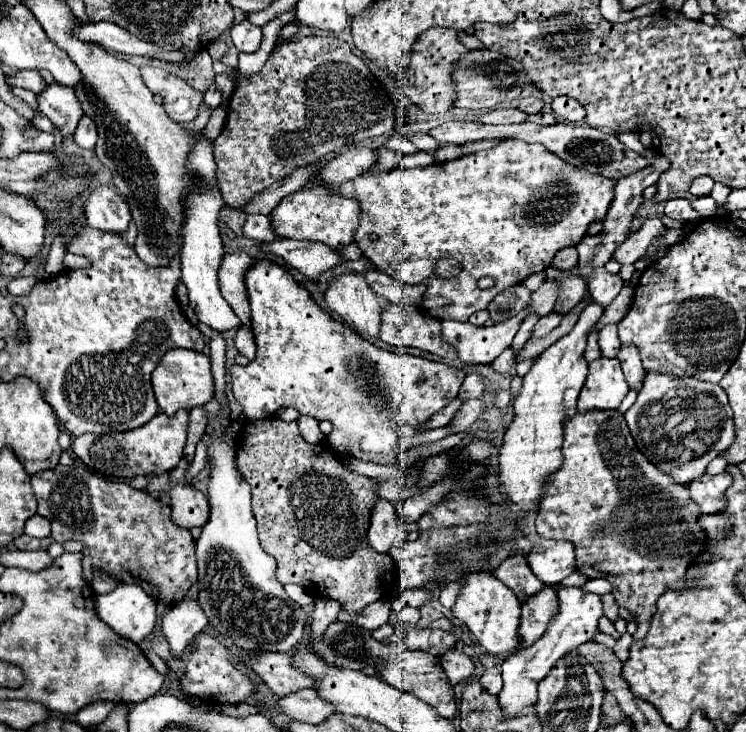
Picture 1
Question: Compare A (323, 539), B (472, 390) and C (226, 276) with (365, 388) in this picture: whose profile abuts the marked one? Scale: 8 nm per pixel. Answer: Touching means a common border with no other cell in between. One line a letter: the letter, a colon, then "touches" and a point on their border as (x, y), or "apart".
A: touches (258, 418)
B: touches (461, 384)
C: touches (247, 294)

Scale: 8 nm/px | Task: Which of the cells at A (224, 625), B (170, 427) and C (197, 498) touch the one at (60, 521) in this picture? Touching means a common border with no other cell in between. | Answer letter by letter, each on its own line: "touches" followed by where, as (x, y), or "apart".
A: touches (196, 561)
B: touches (106, 477)
C: touches (175, 522)

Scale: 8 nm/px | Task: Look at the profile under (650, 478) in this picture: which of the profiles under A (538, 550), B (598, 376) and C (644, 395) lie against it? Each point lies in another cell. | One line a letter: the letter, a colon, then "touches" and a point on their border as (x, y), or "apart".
A: touches (565, 540)
B: touches (597, 410)
C: touches (647, 457)

